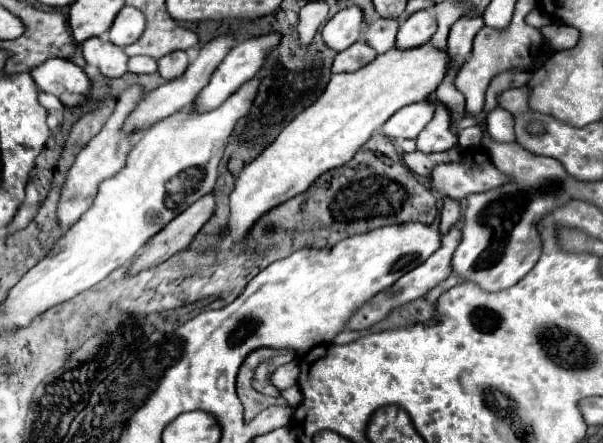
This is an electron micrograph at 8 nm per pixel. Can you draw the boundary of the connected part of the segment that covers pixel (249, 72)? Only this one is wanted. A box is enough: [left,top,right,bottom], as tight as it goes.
[195,32,281,112]

